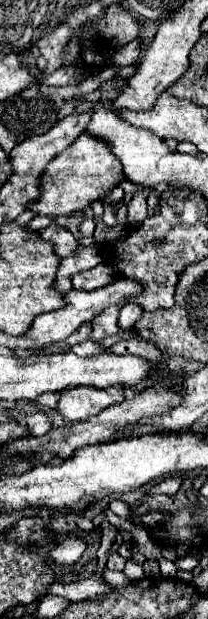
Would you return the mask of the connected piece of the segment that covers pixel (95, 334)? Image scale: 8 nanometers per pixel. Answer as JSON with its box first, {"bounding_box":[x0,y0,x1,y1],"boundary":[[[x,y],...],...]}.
{"bounding_box":[90,306,118,342],"boundary":[[[108,306],[104,308],[104,312],[100,312],[94,320],[92,320],[92,332],[90,332],[90,340],[92,342],[100,342],[106,336],[116,334],[118,328],[118,306]]]}

